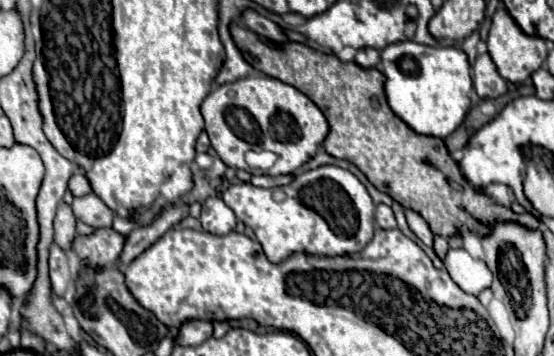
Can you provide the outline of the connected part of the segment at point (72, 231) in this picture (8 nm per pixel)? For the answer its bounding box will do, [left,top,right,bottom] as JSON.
[54,203,76,251]

